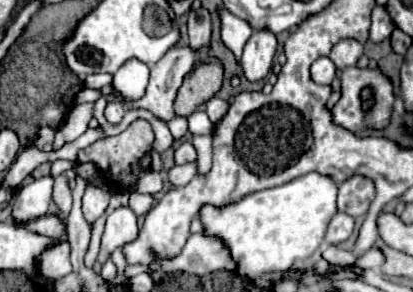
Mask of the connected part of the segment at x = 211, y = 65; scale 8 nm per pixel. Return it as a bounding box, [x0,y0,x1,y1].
[175,59,223,117]

